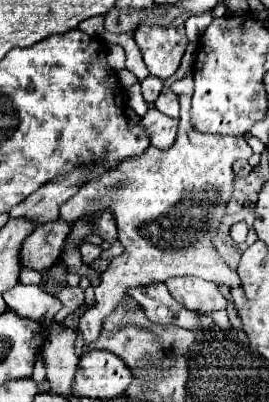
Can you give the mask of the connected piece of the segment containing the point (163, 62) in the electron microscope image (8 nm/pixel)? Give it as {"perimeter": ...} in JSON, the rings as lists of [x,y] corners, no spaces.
{"perimeter":[[[179,22],[179,26],[169,26],[167,30],[161,26],[141,24],[134,33],[134,39],[141,48],[149,73],[161,80],[169,78],[179,68],[187,48],[183,22]]]}

